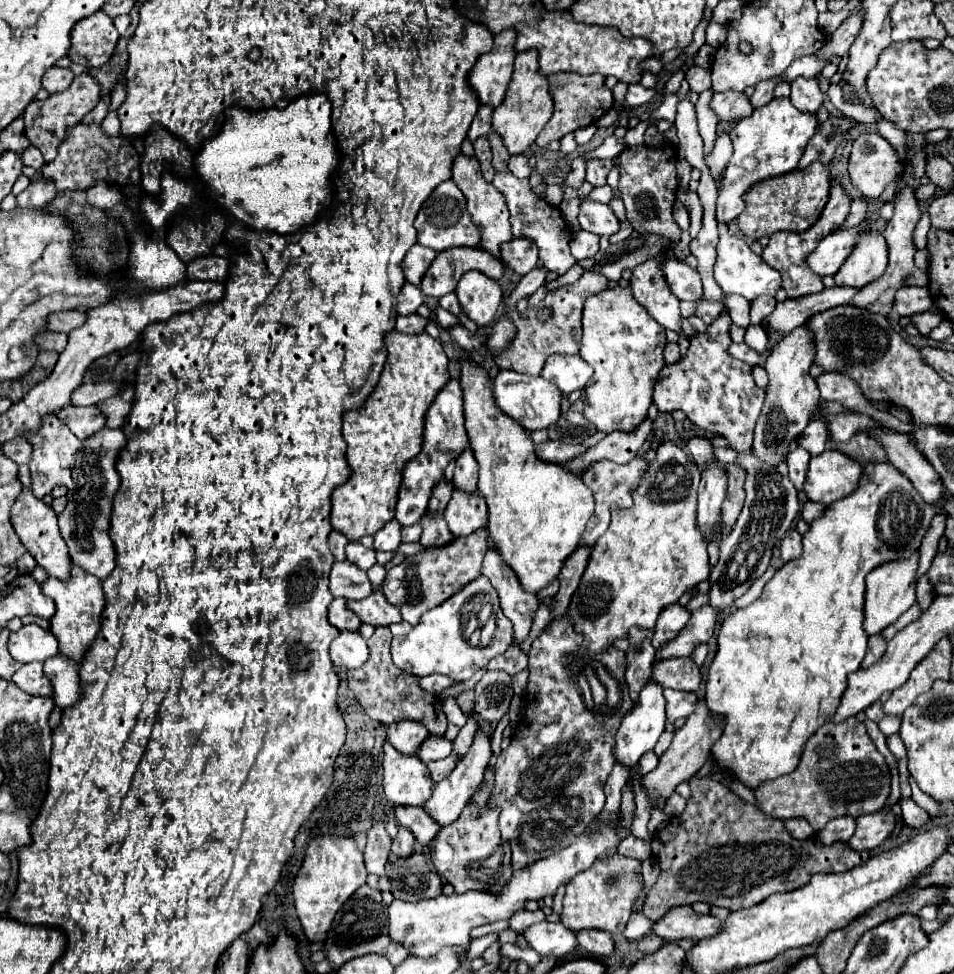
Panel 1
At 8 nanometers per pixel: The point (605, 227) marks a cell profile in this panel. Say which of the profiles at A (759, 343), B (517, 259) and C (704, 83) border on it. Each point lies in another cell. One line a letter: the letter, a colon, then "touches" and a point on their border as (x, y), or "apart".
A: apart
B: apart
C: apart

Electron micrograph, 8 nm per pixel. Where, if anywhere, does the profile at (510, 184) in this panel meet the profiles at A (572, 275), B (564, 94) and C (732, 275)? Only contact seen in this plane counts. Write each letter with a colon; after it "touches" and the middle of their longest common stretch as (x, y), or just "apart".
A: touches (567, 270)
B: apart
C: apart

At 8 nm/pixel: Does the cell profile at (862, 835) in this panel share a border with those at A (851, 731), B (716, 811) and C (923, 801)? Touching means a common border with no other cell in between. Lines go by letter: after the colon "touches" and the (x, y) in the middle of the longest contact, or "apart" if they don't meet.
A: touches (870, 813)
B: touches (858, 849)
C: apart

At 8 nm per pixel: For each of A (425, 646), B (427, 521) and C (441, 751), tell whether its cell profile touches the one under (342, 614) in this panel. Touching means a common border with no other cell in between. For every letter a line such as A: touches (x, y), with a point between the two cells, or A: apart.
A: apart
B: apart
C: apart

